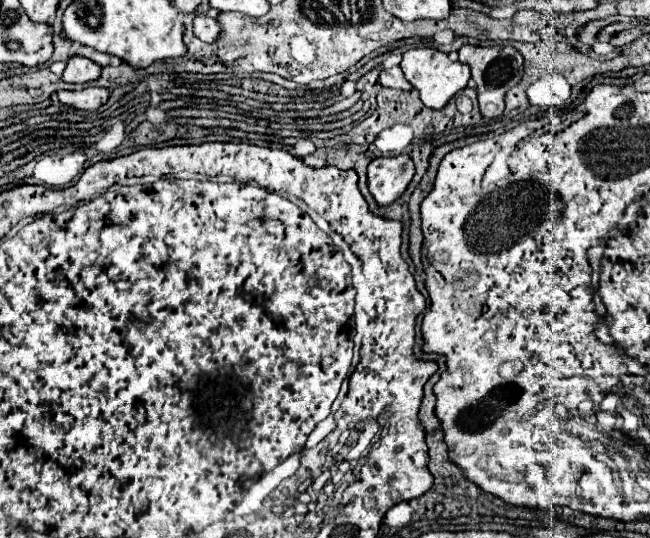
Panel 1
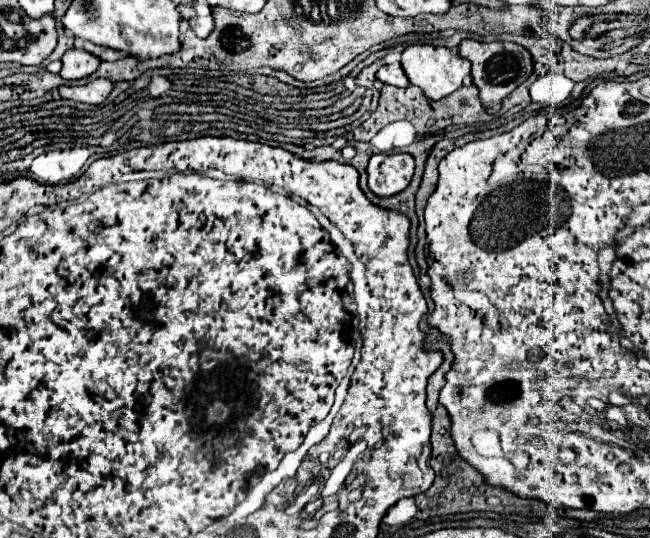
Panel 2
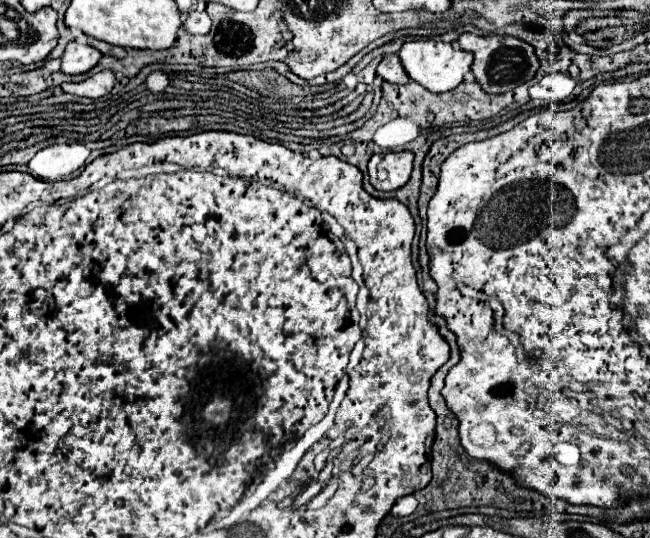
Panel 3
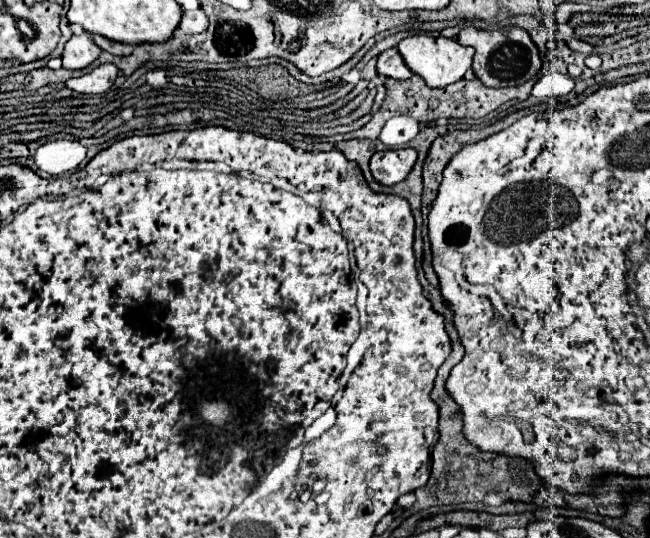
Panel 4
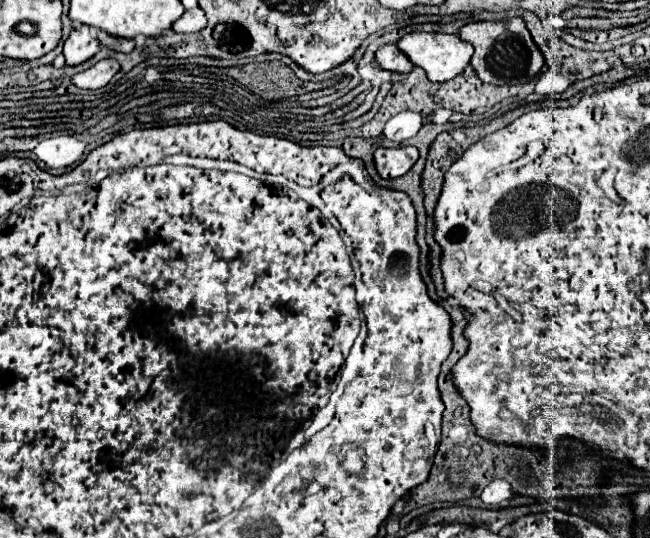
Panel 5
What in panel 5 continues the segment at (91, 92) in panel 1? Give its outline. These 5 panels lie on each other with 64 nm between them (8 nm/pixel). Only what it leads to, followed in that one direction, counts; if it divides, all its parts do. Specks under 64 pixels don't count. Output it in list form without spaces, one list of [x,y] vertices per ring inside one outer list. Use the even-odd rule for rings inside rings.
[[[106,58],[94,64],[92,68],[72,76],[72,84],[82,90],[98,90],[98,88],[104,88],[118,70],[120,70],[120,64],[114,58]]]

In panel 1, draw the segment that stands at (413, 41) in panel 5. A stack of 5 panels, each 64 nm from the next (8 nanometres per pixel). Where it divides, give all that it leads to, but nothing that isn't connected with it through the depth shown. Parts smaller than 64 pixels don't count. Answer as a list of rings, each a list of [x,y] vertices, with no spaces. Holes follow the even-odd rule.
[[[412,48],[412,50],[404,52],[400,68],[402,68],[404,76],[408,78],[408,82],[420,92],[422,104],[432,110],[444,108],[460,90],[466,88],[466,84],[470,80],[468,66],[464,66],[460,62],[452,62],[448,54],[434,50],[434,48]]]

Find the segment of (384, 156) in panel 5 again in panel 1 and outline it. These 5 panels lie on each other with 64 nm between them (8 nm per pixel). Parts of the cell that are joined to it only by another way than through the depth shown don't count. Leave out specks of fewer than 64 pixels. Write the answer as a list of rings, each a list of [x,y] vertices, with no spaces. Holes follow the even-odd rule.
[[[406,154],[374,158],[368,166],[368,188],[378,206],[390,206],[404,194],[412,176],[414,164]]]

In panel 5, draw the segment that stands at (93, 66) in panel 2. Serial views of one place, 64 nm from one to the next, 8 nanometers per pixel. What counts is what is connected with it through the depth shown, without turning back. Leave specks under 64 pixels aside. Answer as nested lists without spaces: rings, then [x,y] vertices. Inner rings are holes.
[[[84,26],[80,30],[72,30],[72,34],[68,36],[64,44],[64,58],[68,66],[78,66],[90,60],[98,50],[100,50],[100,42],[92,38],[88,28]]]

